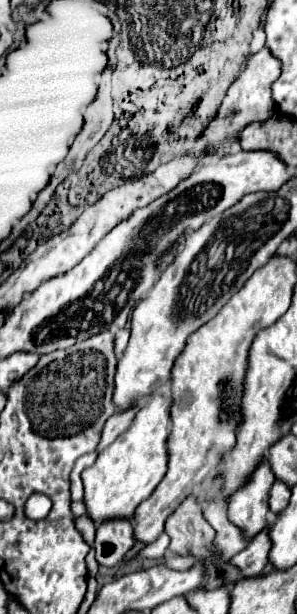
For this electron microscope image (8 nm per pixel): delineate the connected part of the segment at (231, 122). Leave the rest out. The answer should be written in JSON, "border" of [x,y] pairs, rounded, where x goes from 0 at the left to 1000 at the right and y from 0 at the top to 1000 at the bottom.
{"border":[[[879,80],[859,90],[845,90],[825,116],[771,142],[764,158],[751,161],[731,187],[717,191],[717,197],[704,197],[704,204],[677,217],[677,223],[697,230],[697,236],[677,243],[690,256],[764,252],[798,233],[798,223],[818,213],[818,207],[832,207],[852,197],[892,197],[926,184],[926,168],[912,158],[912,135],[933,125],[939,125],[939,96],[926,96],[899,80]]]}

